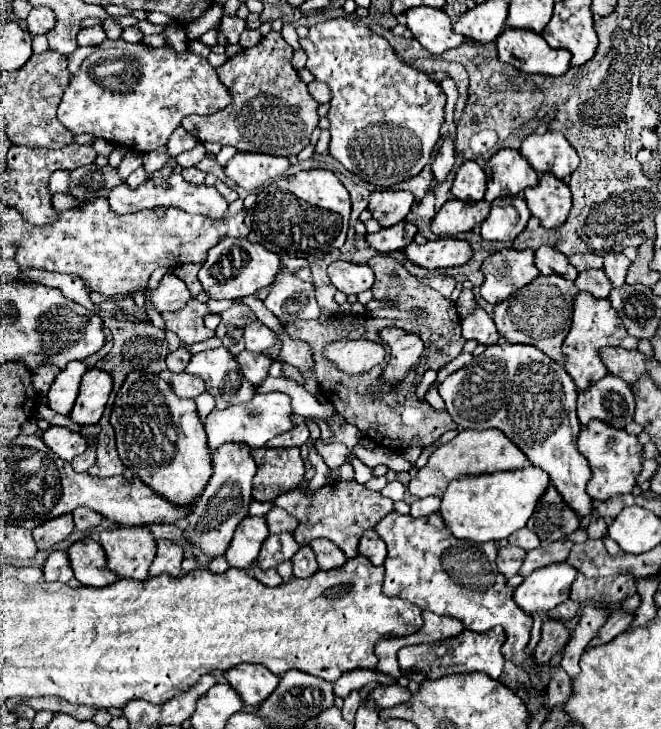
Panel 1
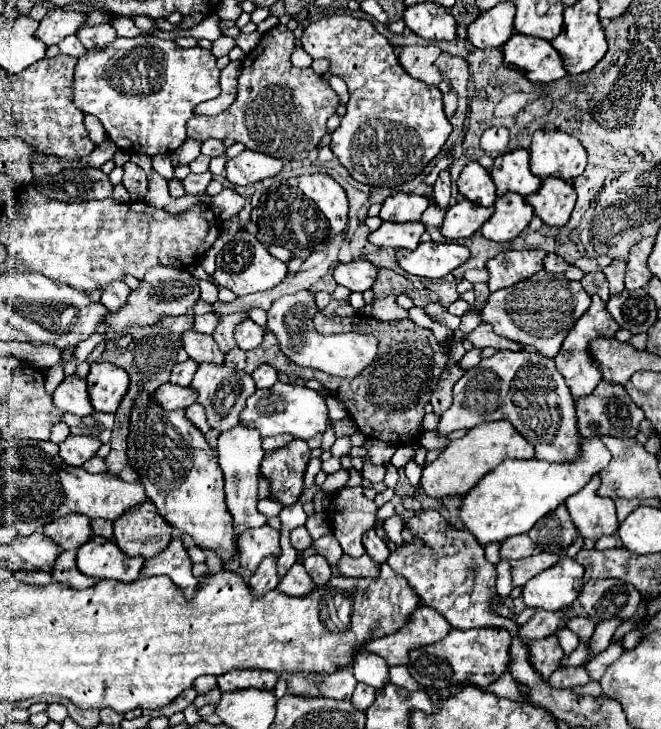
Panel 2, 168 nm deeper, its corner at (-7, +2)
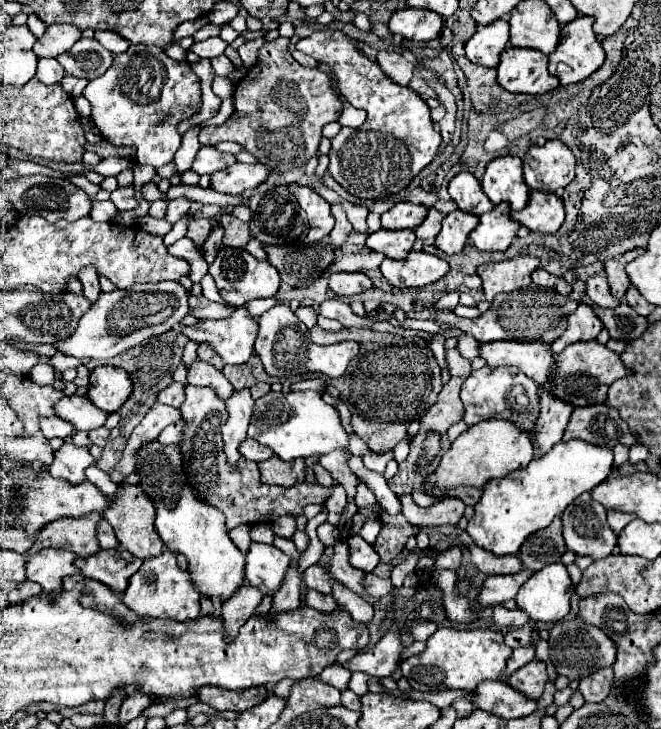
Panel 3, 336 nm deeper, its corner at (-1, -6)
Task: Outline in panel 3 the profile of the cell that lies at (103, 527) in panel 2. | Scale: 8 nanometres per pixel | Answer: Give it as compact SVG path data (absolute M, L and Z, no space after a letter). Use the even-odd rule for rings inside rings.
M105 519L99 523L97 539L99 539L101 549L115 549L115 547L119 547L119 541L117 541L117 537L115 537L115 533L113 533L113 527L111 527Z

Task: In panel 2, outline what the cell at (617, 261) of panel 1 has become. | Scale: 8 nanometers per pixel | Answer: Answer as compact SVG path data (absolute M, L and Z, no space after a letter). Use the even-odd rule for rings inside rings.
M613 259L609 267L603 269L607 281L609 281L609 289L611 293L619 293L625 289L625 283L623 283L623 275L625 275L625 267L627 263L623 259Z

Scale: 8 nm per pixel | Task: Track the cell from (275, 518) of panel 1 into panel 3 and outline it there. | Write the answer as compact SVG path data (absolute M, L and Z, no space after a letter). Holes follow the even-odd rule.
M293 559L283 587L273 595L273 607L271 607L269 615L277 615L279 611L291 611L291 609L297 609L301 605L299 581L301 579L299 579L299 573L297 573L297 559Z

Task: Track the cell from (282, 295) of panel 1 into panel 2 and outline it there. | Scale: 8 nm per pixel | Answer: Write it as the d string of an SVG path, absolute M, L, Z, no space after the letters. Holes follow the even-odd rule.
M311 291L283 295L277 301L273 301L273 305L267 313L267 329L277 335L281 351L293 363L303 365L303 367L313 367L313 369L325 371L329 375L355 377L375 361L377 345L379 345L375 335L355 332L328 336L319 335L313 329L313 315L315 313L317 313L317 303L315 303L315 295Z

